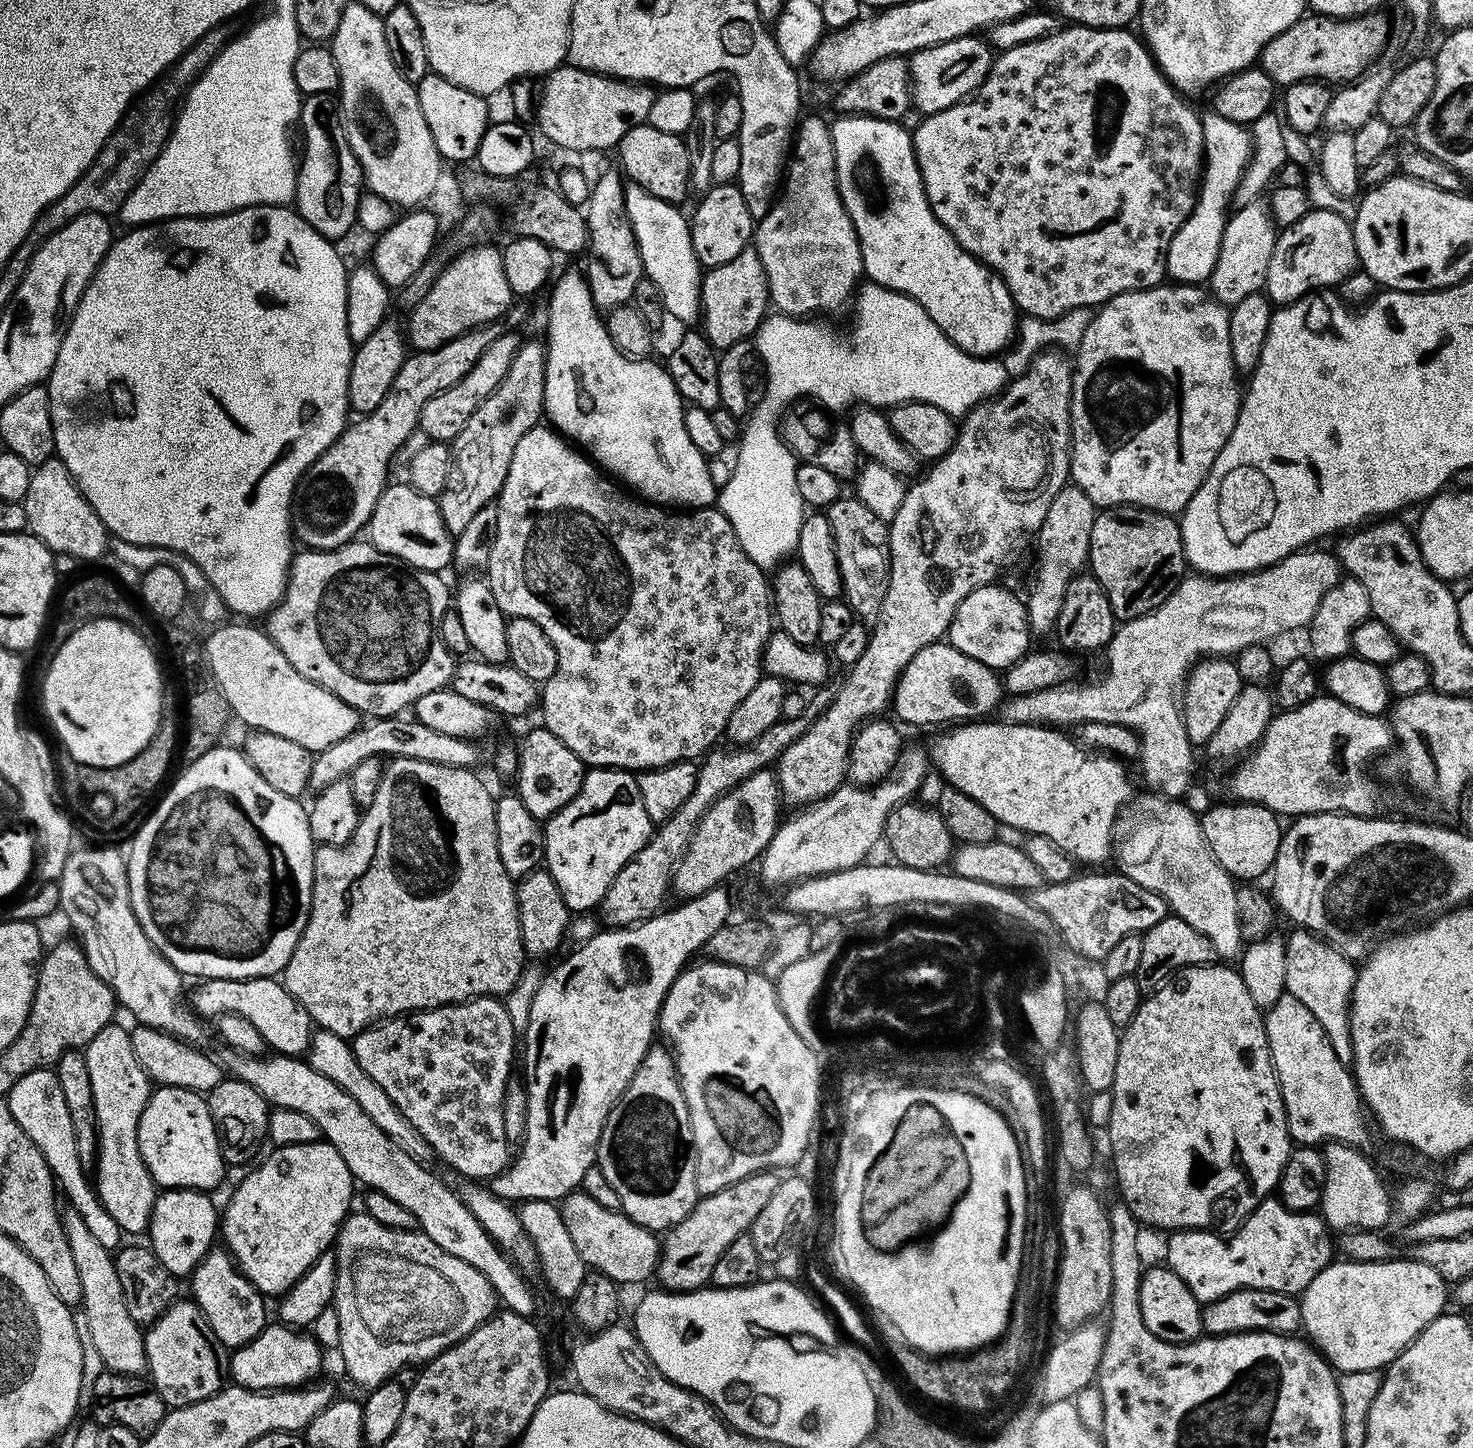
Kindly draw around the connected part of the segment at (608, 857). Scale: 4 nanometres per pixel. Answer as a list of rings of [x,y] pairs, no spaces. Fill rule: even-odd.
[[[588,768],[576,797],[543,825],[543,867],[558,882],[573,914],[588,914],[599,906],[610,882],[618,878],[618,870],[646,846],[654,831],[646,806],[642,806],[642,794],[638,794],[636,776],[622,768]]]

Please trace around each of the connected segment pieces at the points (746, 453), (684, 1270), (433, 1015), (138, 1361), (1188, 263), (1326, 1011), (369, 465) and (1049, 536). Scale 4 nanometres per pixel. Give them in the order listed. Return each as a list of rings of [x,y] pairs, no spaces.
[[[864,282],[859,285],[858,291],[854,296],[854,307],[852,312],[852,344],[844,336],[836,336],[836,332],[828,324],[819,324],[816,318],[801,318],[799,316],[785,316],[783,314],[772,314],[760,323],[760,328],[754,337],[754,352],[764,363],[764,372],[768,375],[768,385],[764,388],[764,401],[760,405],[751,409],[750,415],[747,417],[746,423],[743,425],[738,441],[740,449],[736,452],[736,460],[731,465],[732,473],[730,480],[718,492],[718,507],[724,516],[730,522],[730,526],[734,526],[734,534],[738,538],[738,542],[742,546],[742,550],[746,550],[746,554],[755,562],[759,568],[772,570],[777,567],[785,558],[791,557],[798,546],[798,534],[802,530],[802,522],[806,515],[806,506],[802,502],[802,494],[798,494],[798,486],[796,485],[796,469],[798,467],[798,459],[785,444],[781,436],[781,419],[782,413],[789,406],[803,401],[805,398],[811,398],[813,401],[819,402],[825,409],[832,408],[851,409],[853,406],[871,406],[881,410],[891,409],[897,404],[907,404],[910,400],[921,400],[927,404],[938,406],[942,410],[946,410],[946,414],[950,414],[954,418],[963,418],[968,412],[975,408],[986,399],[1000,395],[1008,386],[1009,375],[1004,365],[1003,359],[985,358],[983,356],[971,356],[969,352],[963,352],[958,346],[954,346],[954,342],[950,342],[950,338],[946,338],[946,334],[942,334],[942,330],[938,330],[938,326],[934,322],[934,318],[930,318],[930,314],[926,314],[926,310],[922,310],[922,306],[918,306],[918,302],[914,302],[914,298],[910,298],[901,292],[890,290],[881,284]]]
[[[779,1171],[755,1172],[709,1196],[701,1196],[694,1210],[674,1227],[663,1233],[660,1260],[656,1263],[655,1283],[669,1292],[695,1292],[712,1279],[714,1262],[722,1258],[722,1250],[751,1229],[754,1218],[762,1214],[766,1202],[778,1190],[782,1176]]]
[[[477,996],[461,1004],[444,1004],[441,1008],[425,1008],[407,1016],[396,1016],[358,1033],[351,1041],[358,1066],[386,1090],[390,1102],[398,1106],[406,1122],[428,1143],[431,1155],[449,1164],[460,1178],[472,1182],[491,1181],[510,1164],[502,1110],[504,1090],[513,1075],[512,1047],[515,1044],[517,1047],[518,1029],[510,1022],[507,1003],[495,996]]]
[[[65,1211],[62,1219],[66,1240],[70,1242],[70,1252],[74,1254],[74,1266],[77,1267],[78,1278],[82,1281],[80,1304],[82,1309],[84,1308],[82,1324],[86,1329],[86,1339],[94,1342],[94,1348],[98,1350],[107,1371],[139,1376],[146,1368],[144,1332],[141,1325],[136,1324],[126,1310],[126,1297],[122,1294],[122,1282],[118,1279],[113,1253],[93,1237],[92,1231],[89,1231],[89,1227],[76,1212]]]
[[[1215,114],[1205,115],[1203,121],[1204,162],[1196,205],[1190,218],[1182,222],[1178,234],[1174,234],[1174,242],[1170,242],[1170,250],[1166,254],[1167,275],[1173,276],[1171,279],[1181,284],[1197,286],[1212,279],[1214,262],[1218,260],[1218,250],[1222,246],[1224,227],[1228,224],[1232,196],[1252,156],[1252,137],[1245,125],[1230,122]]]
[[[1292,930],[1286,936],[1286,992],[1298,998],[1318,1023],[1326,1030],[1326,1038],[1330,1038],[1330,1046],[1334,1046],[1334,1054],[1343,1064],[1352,1063],[1352,1039],[1350,1038],[1350,1022],[1348,1006],[1352,1002],[1352,987],[1358,971],[1353,961],[1347,960],[1338,950],[1334,950],[1325,940],[1312,932]]]
[[[499,323],[486,324],[483,328],[472,328],[463,332],[458,338],[446,342],[440,348],[429,352],[413,351],[402,362],[402,370],[394,382],[390,382],[390,390],[386,390],[386,398],[372,412],[361,415],[357,424],[349,423],[334,443],[326,449],[312,465],[300,475],[300,482],[296,486],[296,495],[292,497],[292,530],[297,541],[300,540],[305,549],[325,552],[341,548],[343,544],[351,544],[357,539],[359,532],[363,533],[368,527],[368,519],[374,514],[374,506],[378,506],[378,498],[384,493],[389,483],[388,467],[392,459],[398,456],[404,443],[410,438],[413,431],[419,429],[422,406],[434,398],[434,394],[442,394],[454,382],[482,358],[482,350],[494,342],[502,331]]]
[[[1067,483],[1058,494],[1054,494],[1054,502],[1050,502],[1050,510],[1046,510],[1046,518],[1042,518],[1042,526],[1035,533],[1036,540],[1036,573],[1032,576],[1032,585],[1028,588],[1026,595],[1026,607],[1028,609],[1028,627],[1033,633],[1051,633],[1056,627],[1056,619],[1062,610],[1062,598],[1066,594],[1066,586],[1085,571],[1088,562],[1088,551],[1090,550],[1090,530],[1094,530],[1094,518],[1098,506],[1074,483]]]

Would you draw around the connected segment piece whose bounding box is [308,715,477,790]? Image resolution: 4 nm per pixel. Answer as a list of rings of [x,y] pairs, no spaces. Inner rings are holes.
[[[395,715],[373,719],[352,732],[351,735],[342,738],[342,742],[334,742],[334,746],[315,753],[310,770],[309,789],[319,790],[330,786],[335,780],[345,779],[352,773],[354,766],[358,766],[358,762],[362,762],[362,758],[370,758],[371,756],[381,758],[401,756],[422,762],[434,762],[451,768],[475,769],[477,767],[476,748],[472,745],[475,743],[471,739],[430,730],[430,726],[426,726],[415,718],[400,719],[404,718]]]

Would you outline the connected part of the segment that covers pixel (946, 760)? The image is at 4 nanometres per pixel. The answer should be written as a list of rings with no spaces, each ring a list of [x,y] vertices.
[[[960,722],[949,727],[930,747],[930,760],[953,788],[970,794],[974,802],[986,806],[1002,824],[1018,826],[1026,834],[1048,836],[1077,865],[1100,866],[1112,851],[1112,831],[1120,809],[1132,799],[1134,789],[1128,781],[1123,763],[1111,754],[1093,754],[1075,739],[1063,736],[1063,731],[1039,724],[986,724],[990,722]]]

